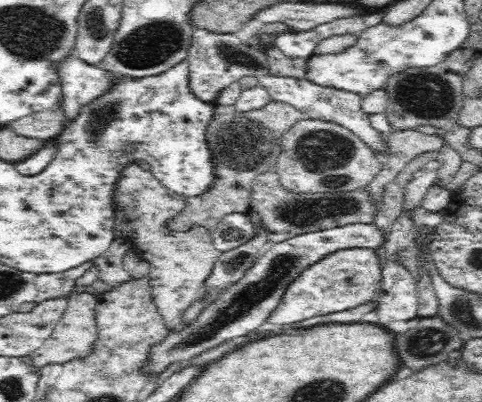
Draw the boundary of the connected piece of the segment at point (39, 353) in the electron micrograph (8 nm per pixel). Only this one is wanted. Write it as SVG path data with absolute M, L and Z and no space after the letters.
M80 293L72 295L67 303L66 311L61 317L61 320L55 325L50 337L47 337L39 348L36 348L32 353L34 366L40 369L46 364L55 364L58 362L68 361L70 358L81 358L89 354L91 343L97 338L95 333L95 305L97 297L90 293Z

